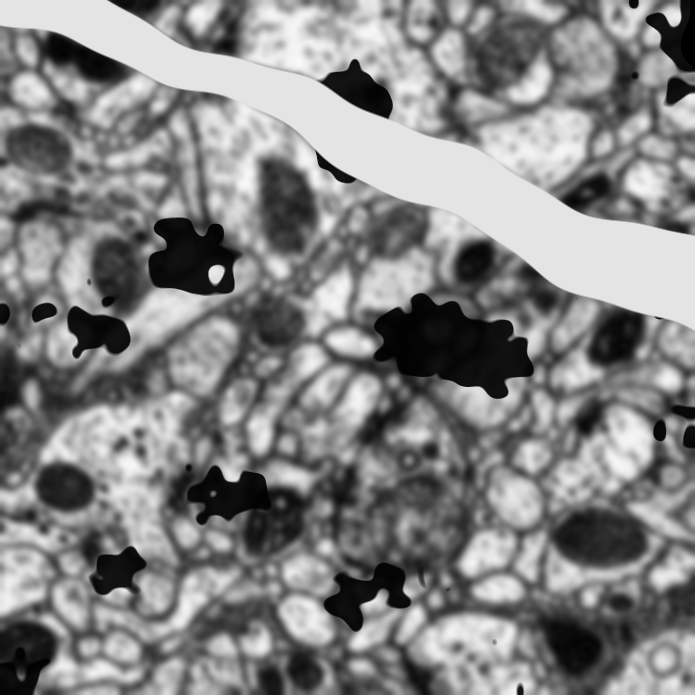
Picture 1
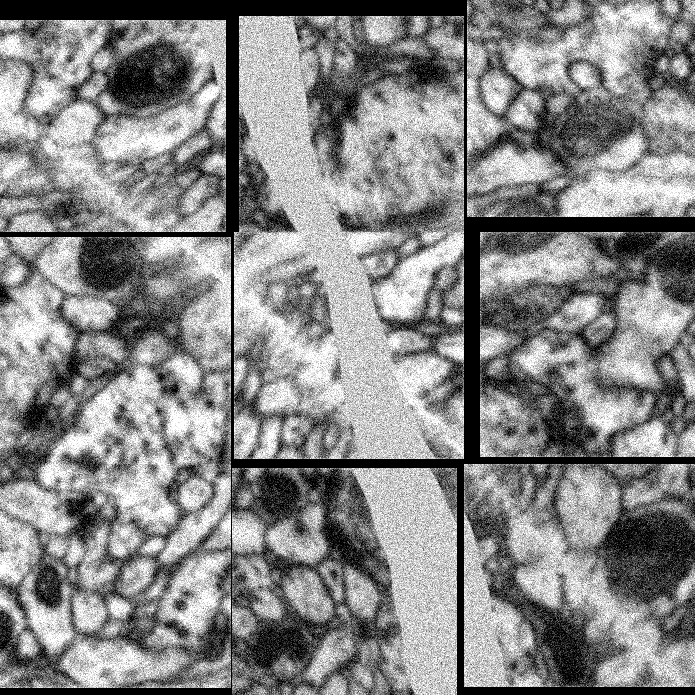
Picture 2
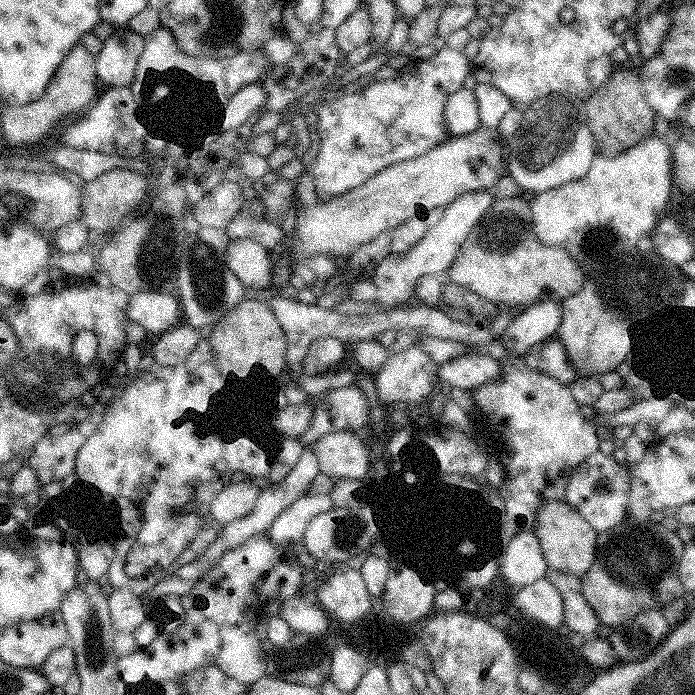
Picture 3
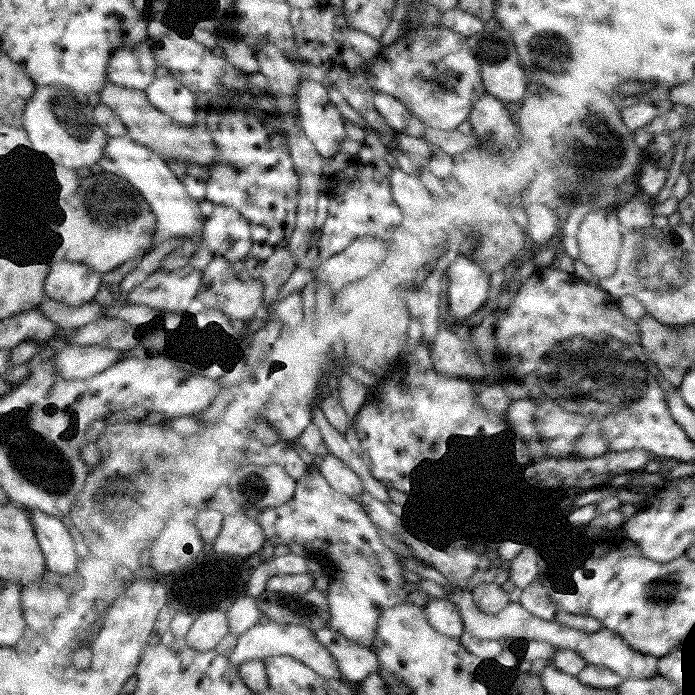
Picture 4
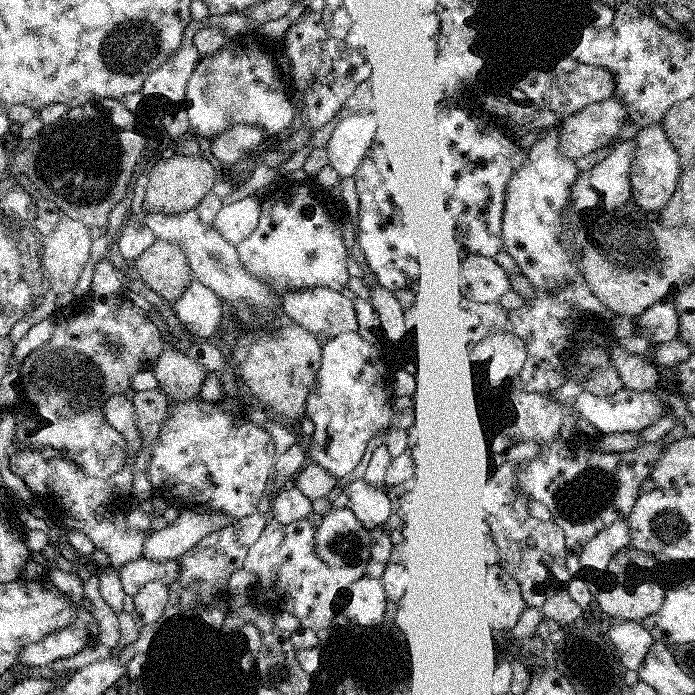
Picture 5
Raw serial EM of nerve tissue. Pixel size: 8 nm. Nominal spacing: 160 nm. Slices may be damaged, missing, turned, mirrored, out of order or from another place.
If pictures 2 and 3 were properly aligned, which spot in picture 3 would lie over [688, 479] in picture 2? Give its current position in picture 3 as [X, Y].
[657, 499]

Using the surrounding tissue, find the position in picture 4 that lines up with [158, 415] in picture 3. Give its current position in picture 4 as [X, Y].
[429, 420]

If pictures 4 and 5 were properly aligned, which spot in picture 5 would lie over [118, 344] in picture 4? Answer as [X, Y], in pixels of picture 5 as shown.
[564, 383]

